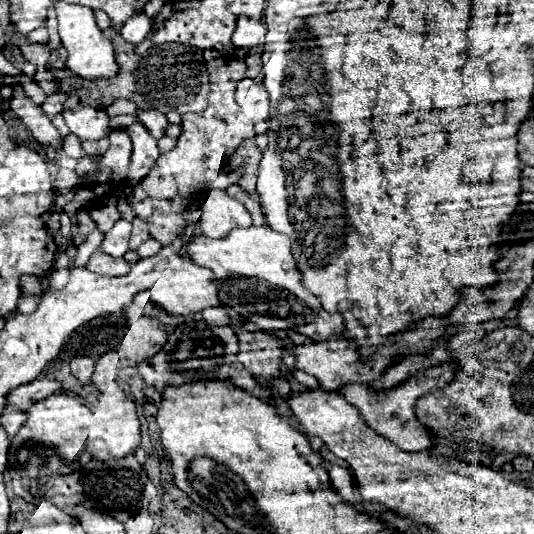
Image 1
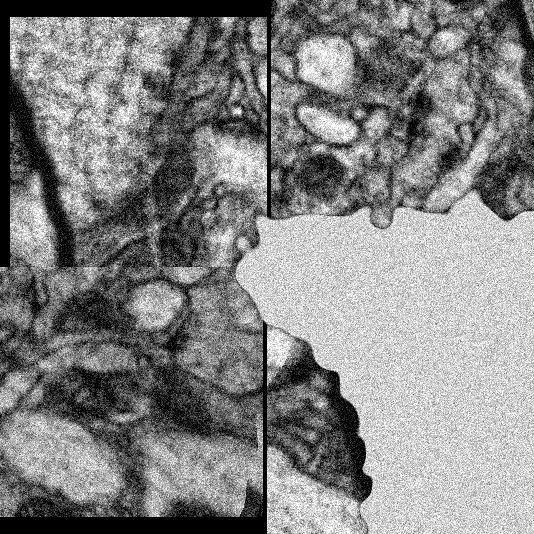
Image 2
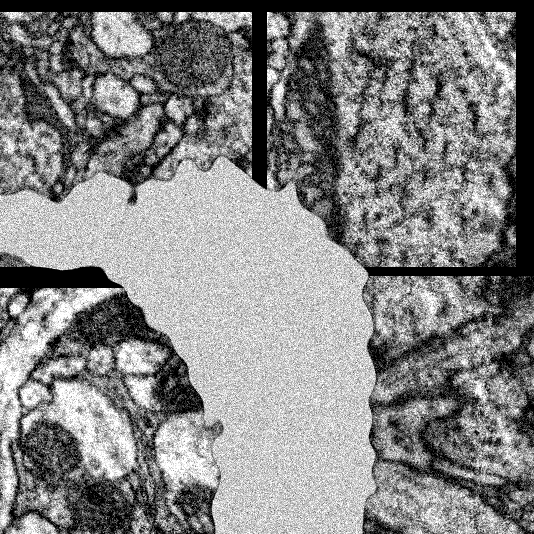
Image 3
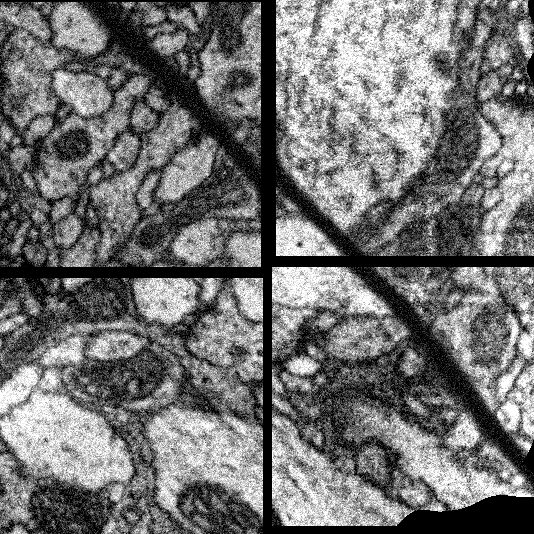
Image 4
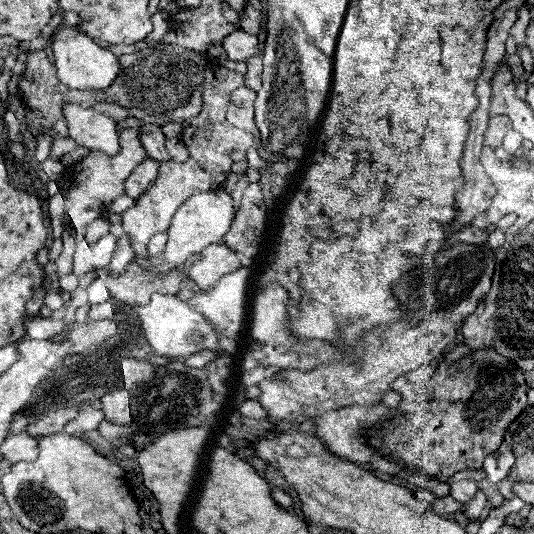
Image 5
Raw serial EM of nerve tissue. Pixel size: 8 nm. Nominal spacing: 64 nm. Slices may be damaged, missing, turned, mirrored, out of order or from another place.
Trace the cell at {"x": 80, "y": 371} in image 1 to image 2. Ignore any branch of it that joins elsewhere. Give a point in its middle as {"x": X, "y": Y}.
{"x": 34, "y": 399}

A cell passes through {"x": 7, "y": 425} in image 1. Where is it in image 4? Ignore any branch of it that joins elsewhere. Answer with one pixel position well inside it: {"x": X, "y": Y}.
{"x": 15, "y": 392}

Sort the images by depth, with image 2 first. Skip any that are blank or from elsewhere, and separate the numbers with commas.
2, 4, 5, 3, 1

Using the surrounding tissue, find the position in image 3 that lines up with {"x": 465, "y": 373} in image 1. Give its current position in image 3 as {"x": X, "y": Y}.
{"x": 475, "y": 404}

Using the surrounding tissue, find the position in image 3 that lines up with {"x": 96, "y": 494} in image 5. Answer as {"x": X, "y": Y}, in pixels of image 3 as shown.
{"x": 105, "y": 443}

